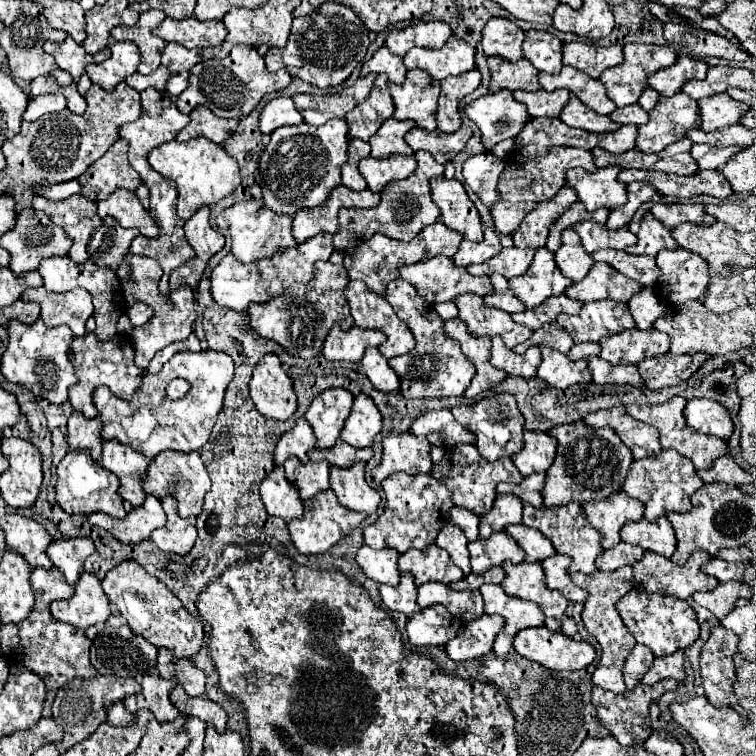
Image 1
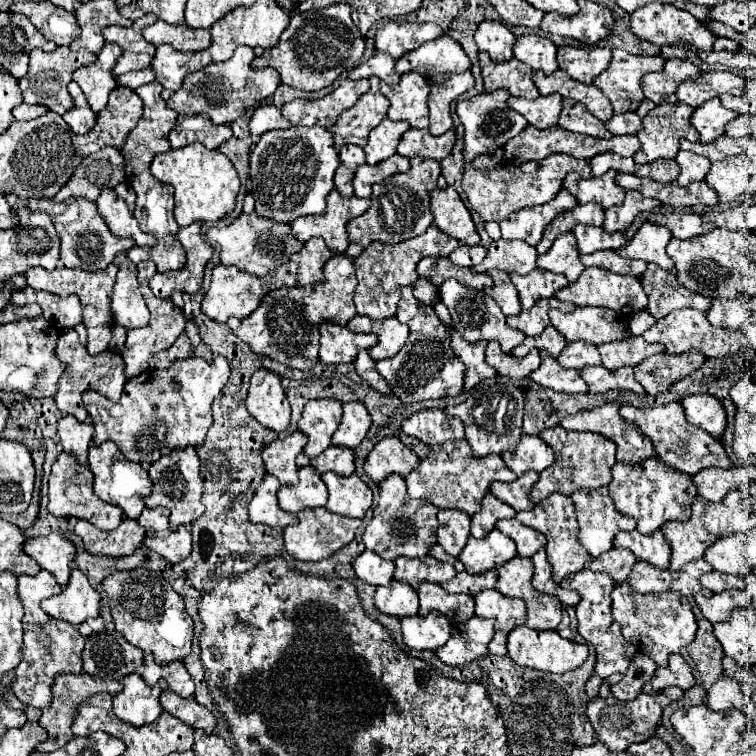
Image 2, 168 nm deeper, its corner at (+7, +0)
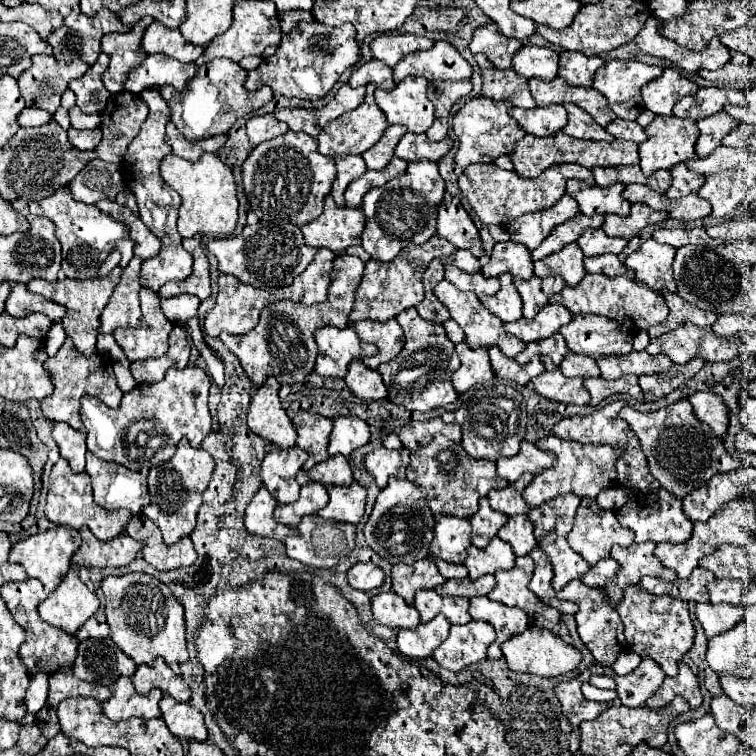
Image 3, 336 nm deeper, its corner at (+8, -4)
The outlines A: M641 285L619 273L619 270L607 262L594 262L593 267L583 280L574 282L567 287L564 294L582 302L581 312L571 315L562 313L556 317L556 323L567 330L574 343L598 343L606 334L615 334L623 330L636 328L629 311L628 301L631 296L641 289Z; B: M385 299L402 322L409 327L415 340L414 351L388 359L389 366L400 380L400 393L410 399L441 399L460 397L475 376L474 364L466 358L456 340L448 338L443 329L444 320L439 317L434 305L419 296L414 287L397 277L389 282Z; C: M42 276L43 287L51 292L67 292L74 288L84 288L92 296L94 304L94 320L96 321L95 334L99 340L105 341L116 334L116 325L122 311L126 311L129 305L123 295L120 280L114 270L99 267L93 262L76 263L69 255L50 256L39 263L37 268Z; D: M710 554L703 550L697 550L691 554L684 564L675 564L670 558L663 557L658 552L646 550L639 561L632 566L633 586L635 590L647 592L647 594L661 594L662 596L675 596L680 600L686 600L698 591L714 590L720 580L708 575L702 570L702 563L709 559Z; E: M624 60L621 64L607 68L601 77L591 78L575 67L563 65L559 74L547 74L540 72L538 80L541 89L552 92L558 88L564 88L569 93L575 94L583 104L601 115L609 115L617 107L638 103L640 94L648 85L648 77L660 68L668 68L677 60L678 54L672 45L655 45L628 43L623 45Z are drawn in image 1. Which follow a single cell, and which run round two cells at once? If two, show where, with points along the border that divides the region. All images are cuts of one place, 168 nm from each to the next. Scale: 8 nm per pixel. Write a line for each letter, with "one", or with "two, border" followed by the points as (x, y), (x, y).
A: two, border (583, 303), (605, 298), (617, 299), (627, 303)
B: one
C: one
D: one
E: two, border (600, 79), (605, 88), (606, 95), (618, 106)

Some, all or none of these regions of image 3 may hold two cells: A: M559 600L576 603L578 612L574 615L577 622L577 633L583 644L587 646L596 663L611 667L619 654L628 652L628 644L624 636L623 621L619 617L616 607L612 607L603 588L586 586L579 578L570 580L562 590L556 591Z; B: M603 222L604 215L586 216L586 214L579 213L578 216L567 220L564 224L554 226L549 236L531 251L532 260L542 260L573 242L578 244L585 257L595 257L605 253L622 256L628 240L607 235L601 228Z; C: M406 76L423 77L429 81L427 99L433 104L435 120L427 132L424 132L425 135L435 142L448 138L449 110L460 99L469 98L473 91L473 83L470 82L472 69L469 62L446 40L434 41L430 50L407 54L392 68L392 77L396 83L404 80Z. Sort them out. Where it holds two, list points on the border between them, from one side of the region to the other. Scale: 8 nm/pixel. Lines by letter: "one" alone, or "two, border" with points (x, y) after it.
A: one
B: two, border (600, 228), (586, 229), (576, 241)
C: two, border (469, 79), (433, 80), (429, 82)

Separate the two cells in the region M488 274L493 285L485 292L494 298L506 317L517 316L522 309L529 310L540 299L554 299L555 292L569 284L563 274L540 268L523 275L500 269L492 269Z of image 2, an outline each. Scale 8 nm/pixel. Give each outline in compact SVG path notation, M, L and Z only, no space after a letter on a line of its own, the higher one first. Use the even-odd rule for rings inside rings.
M534 268L529 274L509 273L512 284L518 290L521 306L529 310L540 299L554 299L558 290L568 286L569 281L563 274Z
M492 269L488 271L488 274L492 277L493 285L491 288L485 289L485 292L494 298L506 317L520 314L523 308L518 290L512 284L509 273L500 269Z

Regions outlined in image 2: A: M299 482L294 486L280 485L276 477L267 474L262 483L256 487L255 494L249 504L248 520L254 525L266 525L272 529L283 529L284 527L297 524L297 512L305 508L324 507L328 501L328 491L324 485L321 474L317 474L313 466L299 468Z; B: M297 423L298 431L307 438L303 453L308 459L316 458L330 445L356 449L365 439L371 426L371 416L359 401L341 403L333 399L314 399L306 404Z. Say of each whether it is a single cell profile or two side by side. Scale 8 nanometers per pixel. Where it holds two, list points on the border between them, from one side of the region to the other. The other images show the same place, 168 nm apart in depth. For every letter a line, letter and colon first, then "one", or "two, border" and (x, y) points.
A: two, border (281, 485), (276, 493), (277, 504), (282, 509), (295, 514)
B: two, border (342, 403), (341, 417), (331, 434), (331, 444)

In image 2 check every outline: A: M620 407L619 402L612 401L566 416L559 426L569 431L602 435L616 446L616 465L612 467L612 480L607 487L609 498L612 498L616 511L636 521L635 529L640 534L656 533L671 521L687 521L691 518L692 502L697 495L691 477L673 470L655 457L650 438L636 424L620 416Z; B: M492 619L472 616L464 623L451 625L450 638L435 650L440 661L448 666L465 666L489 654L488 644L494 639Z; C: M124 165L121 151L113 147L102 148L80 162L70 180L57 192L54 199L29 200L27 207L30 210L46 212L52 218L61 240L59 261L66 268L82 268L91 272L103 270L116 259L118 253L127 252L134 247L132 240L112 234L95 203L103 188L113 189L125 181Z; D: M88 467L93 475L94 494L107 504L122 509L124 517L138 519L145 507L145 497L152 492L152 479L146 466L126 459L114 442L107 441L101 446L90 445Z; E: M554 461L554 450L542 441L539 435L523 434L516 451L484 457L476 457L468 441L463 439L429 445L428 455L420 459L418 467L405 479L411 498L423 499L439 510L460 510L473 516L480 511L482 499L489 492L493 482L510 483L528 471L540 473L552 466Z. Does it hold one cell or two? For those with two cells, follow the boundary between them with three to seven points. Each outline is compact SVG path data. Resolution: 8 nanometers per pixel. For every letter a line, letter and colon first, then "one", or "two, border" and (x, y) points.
A: two, border (653, 456), (647, 457), (638, 464), (616, 461)
B: one
C: two, border (53, 200), (63, 201), (70, 197), (83, 196), (94, 201)
D: one
E: two, border (501, 455), (503, 463), (517, 476)

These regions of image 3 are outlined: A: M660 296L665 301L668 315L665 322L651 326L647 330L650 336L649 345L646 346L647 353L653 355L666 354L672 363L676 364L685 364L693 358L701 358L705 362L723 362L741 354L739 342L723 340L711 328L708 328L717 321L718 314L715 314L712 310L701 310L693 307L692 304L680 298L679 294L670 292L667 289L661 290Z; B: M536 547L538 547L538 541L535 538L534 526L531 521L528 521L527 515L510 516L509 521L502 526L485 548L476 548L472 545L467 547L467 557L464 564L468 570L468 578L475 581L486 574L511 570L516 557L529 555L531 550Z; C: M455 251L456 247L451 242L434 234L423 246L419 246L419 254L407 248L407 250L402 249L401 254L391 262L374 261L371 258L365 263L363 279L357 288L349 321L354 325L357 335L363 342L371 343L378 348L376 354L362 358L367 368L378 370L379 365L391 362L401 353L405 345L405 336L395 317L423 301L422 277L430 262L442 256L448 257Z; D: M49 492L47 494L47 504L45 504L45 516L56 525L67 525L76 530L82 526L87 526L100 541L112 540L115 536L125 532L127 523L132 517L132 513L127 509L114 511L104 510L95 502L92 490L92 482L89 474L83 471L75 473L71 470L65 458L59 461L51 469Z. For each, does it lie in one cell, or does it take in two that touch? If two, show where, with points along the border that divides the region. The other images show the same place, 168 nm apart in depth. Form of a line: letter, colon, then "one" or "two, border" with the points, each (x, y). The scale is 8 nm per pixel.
A: two, border (707, 328), (685, 322), (650, 339)
B: two, border (495, 535), (506, 541), (516, 556)
C: two, border (394, 319), (386, 321), (363, 319), (353, 324)
D: one

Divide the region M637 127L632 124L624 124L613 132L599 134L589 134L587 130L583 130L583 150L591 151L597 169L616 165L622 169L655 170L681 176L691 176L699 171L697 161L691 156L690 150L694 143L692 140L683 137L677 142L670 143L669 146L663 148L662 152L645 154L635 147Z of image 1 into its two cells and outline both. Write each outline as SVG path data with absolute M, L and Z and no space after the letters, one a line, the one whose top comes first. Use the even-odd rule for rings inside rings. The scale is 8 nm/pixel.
M620 125L618 130L607 133L589 134L583 130L583 150L594 150L594 148L603 148L610 154L621 154L635 147L636 125Z
M683 137L670 143L662 152L645 154L637 147L621 154L610 154L603 148L591 150L598 168L616 165L622 169L655 170L681 176L691 176L699 171L697 161L691 156L693 141Z

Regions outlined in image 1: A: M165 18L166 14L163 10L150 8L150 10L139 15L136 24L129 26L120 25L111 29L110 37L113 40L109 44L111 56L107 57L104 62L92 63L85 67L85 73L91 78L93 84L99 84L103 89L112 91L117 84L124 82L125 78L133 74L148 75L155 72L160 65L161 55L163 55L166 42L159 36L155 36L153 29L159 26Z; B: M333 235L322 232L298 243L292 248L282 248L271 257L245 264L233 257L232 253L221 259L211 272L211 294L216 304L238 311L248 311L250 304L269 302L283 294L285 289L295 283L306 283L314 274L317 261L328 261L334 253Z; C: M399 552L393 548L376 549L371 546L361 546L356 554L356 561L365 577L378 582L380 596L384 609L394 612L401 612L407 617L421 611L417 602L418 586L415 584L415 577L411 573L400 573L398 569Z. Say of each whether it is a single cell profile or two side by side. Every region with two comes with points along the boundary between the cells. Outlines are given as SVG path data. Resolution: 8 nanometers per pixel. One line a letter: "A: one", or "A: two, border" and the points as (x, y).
A: two, border (113, 41), (130, 40), (137, 46), (139, 53), (138, 72)
B: one
C: two, border (400, 573), (399, 581), (396, 584), (382, 583), (380, 585)

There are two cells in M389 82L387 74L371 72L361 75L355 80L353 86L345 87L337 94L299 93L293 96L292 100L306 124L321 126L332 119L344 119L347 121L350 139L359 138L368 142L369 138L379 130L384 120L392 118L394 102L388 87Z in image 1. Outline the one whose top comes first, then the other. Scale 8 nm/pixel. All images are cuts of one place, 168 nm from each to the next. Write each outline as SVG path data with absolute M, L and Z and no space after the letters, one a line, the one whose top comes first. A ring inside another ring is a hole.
M375 72L361 75L353 86L345 87L337 94L299 93L292 100L306 124L321 126L332 119L344 119L350 110L365 101L377 76Z
M378 74L367 99L347 113L344 120L347 121L350 139L359 138L368 142L384 120L392 118L394 102L388 87L389 82L387 74Z

